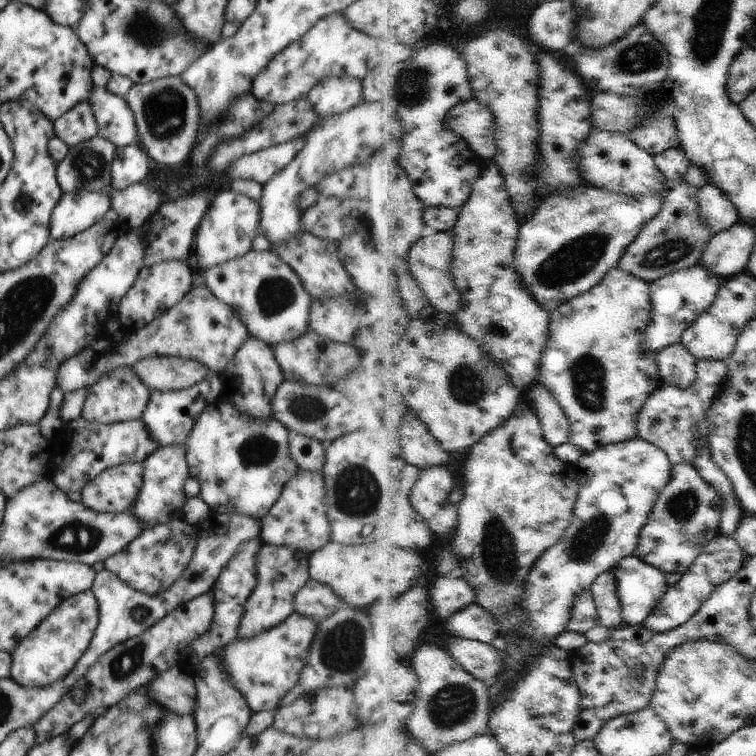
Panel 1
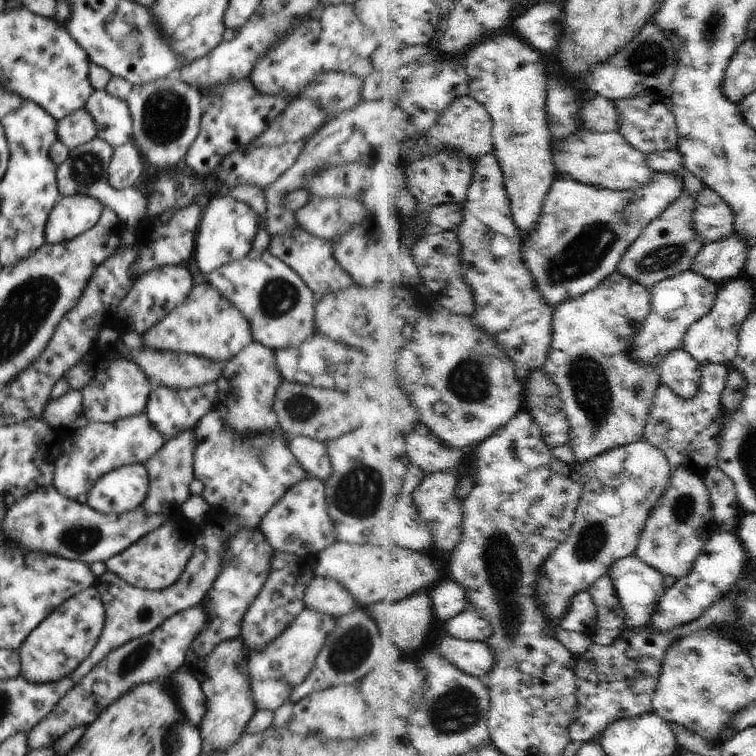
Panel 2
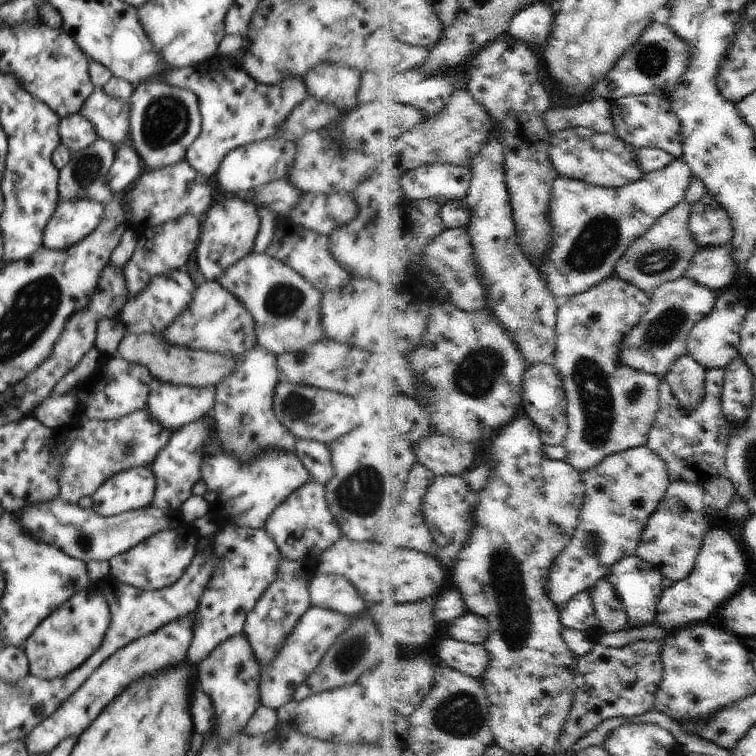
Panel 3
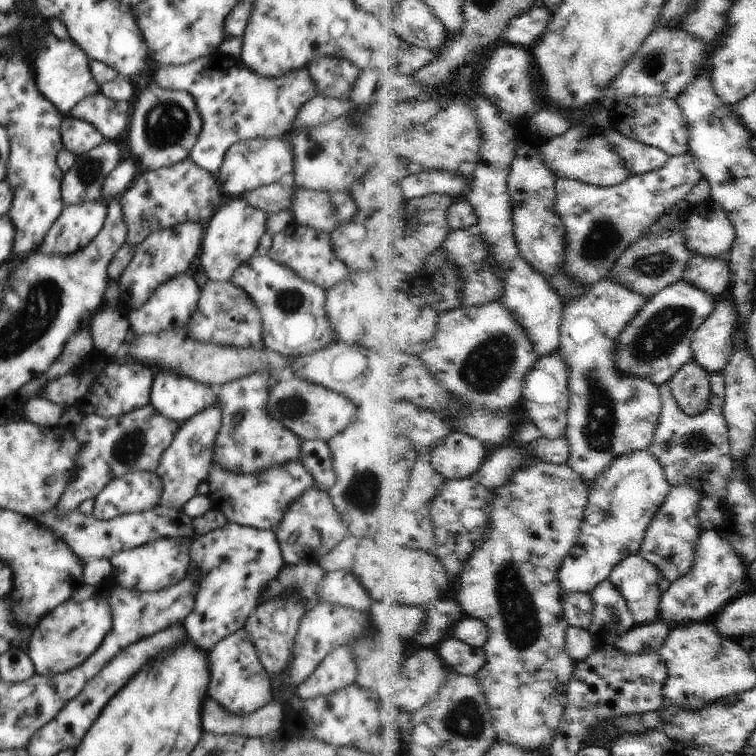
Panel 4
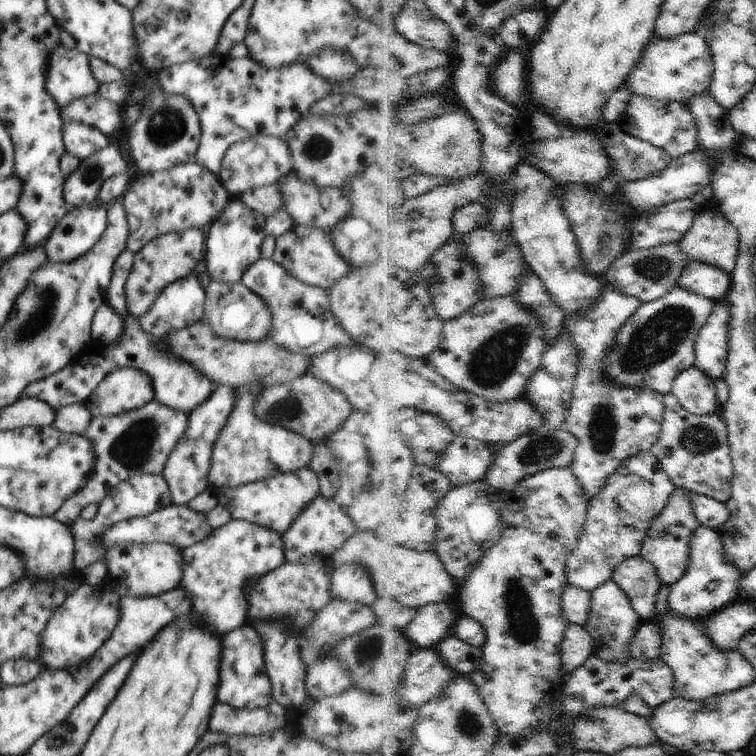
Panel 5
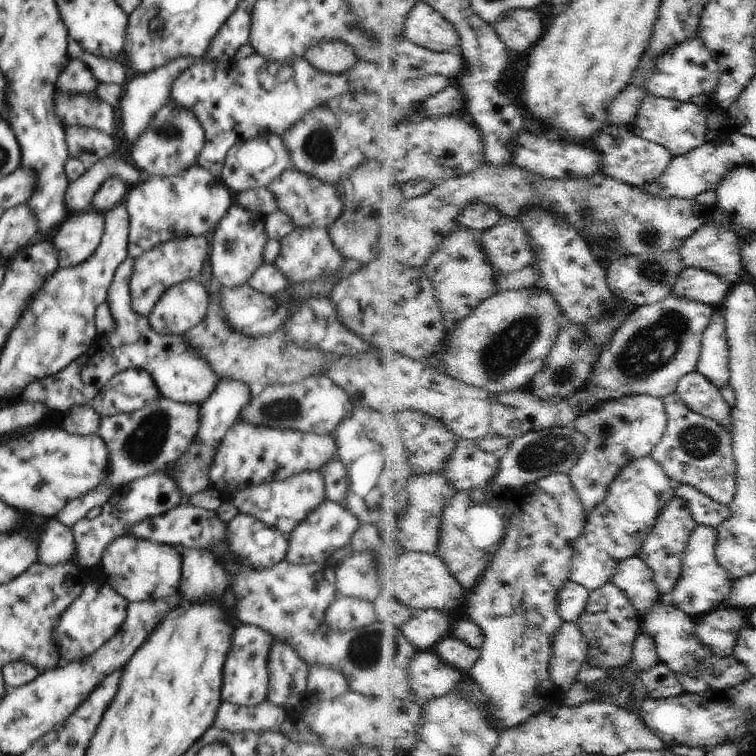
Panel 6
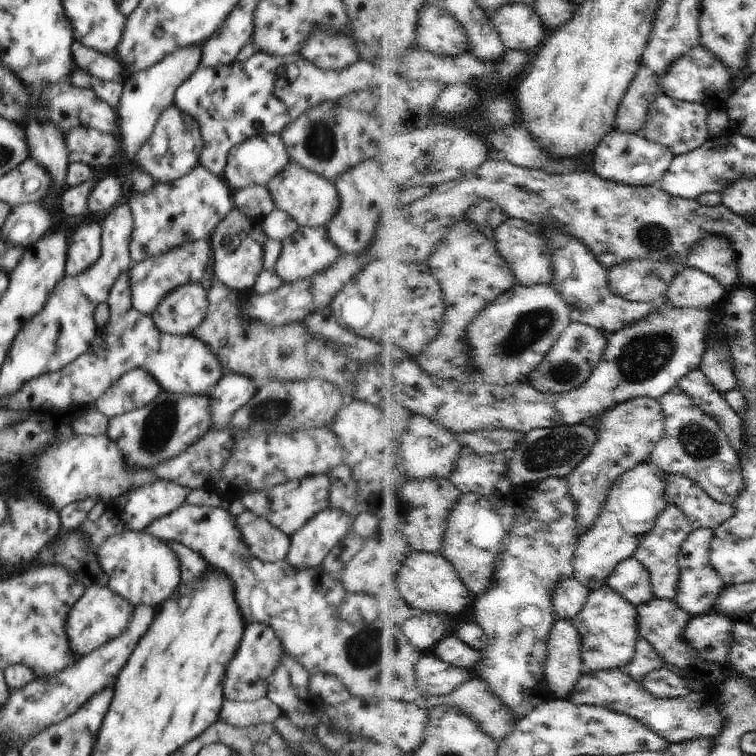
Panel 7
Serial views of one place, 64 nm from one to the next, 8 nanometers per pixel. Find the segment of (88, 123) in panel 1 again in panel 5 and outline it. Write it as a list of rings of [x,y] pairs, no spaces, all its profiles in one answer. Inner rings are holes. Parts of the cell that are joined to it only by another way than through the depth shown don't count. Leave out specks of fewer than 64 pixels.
[[[81,122],[63,123],[63,140],[66,153],[80,160],[90,158],[94,152],[104,150],[111,143],[108,135]]]

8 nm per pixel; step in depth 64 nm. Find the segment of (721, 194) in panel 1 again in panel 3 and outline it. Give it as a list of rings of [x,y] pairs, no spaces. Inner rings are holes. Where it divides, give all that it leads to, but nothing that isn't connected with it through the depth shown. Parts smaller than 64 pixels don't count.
[[[712,193],[694,205],[690,230],[701,250],[710,246],[726,246],[732,243],[736,236],[732,215]]]

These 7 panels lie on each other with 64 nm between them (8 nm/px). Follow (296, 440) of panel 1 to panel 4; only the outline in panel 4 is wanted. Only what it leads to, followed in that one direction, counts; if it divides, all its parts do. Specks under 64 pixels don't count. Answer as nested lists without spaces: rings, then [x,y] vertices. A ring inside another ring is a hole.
[[[302,439],[299,461],[313,476],[314,485],[318,490],[328,492],[336,484],[333,454],[327,442],[320,439]]]

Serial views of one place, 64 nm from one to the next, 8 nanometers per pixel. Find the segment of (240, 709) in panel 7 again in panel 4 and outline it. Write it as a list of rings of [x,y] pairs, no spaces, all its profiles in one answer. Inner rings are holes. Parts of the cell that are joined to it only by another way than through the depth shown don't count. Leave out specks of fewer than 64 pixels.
[[[202,700],[202,730],[210,734],[263,737],[283,729],[283,705],[274,700],[248,716],[224,712],[214,700]]]

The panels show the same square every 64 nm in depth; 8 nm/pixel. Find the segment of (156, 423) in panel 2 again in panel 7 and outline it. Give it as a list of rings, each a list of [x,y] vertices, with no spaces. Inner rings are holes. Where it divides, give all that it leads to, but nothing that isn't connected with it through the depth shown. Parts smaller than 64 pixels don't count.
[[[122,272],[107,298],[109,320],[104,328],[97,330],[96,338],[90,350],[81,354],[75,361],[66,364],[54,374],[46,374],[42,380],[34,378],[28,386],[22,386],[18,396],[2,400],[2,406],[18,410],[26,408],[52,409],[68,406],[94,404],[97,398],[106,392],[114,382],[118,382],[125,367],[144,369],[166,392],[174,394],[210,395],[218,381],[226,373],[220,366],[216,354],[210,350],[204,340],[192,334],[171,335],[156,328],[151,315],[142,314],[132,306],[130,276]],[[44,402],[44,404],[42,404]]]

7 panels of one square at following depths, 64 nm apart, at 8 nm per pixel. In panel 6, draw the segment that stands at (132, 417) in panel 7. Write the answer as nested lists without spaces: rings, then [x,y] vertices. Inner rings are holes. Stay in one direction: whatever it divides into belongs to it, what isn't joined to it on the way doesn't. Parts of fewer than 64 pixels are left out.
[[[164,396],[154,398],[153,401],[146,403],[144,408],[134,412],[103,416],[97,435],[102,438],[108,450],[106,478],[92,492],[88,492],[78,500],[68,502],[62,508],[62,512],[56,514],[56,520],[72,528],[76,523],[85,521],[82,518],[92,508],[102,506],[120,486],[137,478],[164,473],[173,461],[178,460],[188,450],[188,446],[196,438],[198,420],[200,420],[200,402],[194,402],[194,404],[176,402]]]

